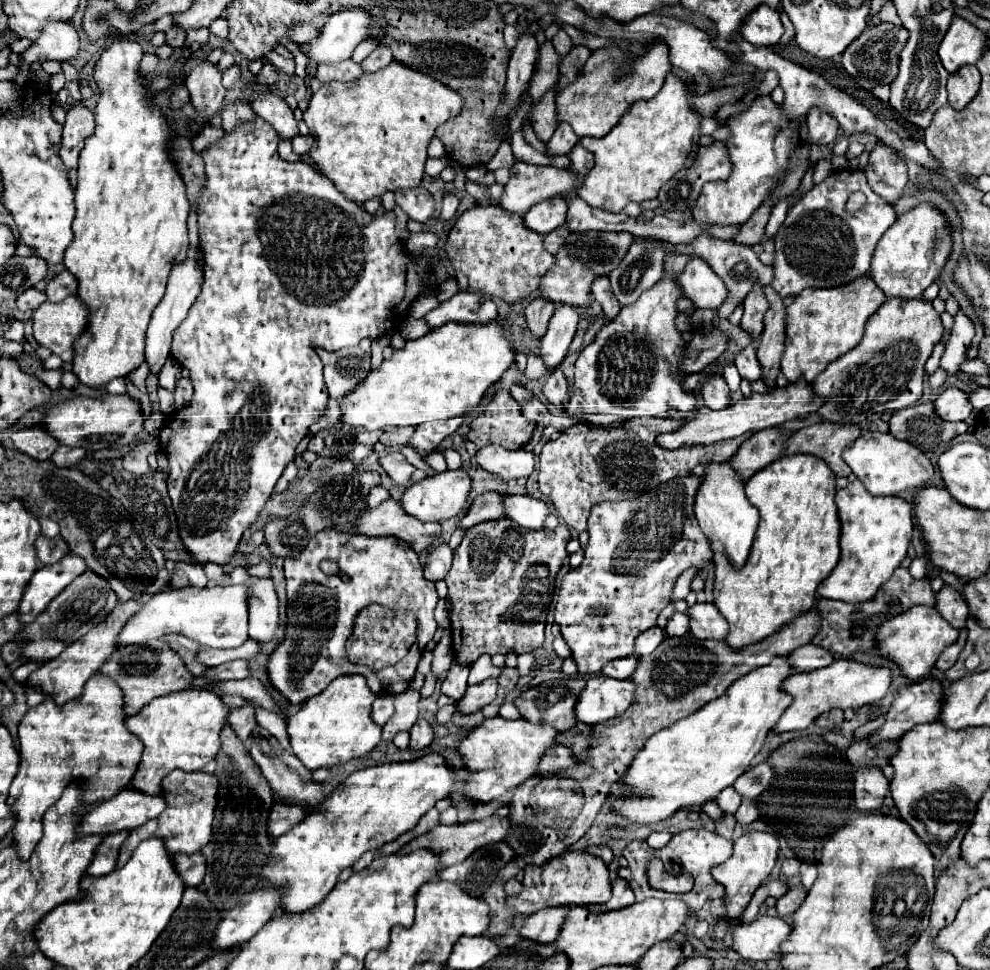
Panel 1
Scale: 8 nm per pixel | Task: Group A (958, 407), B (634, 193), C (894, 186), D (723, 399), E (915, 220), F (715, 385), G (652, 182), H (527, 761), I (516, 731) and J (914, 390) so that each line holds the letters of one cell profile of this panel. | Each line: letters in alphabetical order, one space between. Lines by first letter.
A
B G
C
D F
E
H I
J

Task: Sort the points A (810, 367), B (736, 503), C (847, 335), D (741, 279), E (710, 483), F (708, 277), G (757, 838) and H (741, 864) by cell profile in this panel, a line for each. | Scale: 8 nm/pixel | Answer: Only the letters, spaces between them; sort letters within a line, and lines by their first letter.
A C
B E
D
F
G H

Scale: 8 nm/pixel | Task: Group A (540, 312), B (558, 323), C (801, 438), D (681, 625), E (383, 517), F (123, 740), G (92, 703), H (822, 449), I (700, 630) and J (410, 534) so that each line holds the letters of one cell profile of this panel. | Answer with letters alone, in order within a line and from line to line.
A
B
C H
D
E J
F G
I

